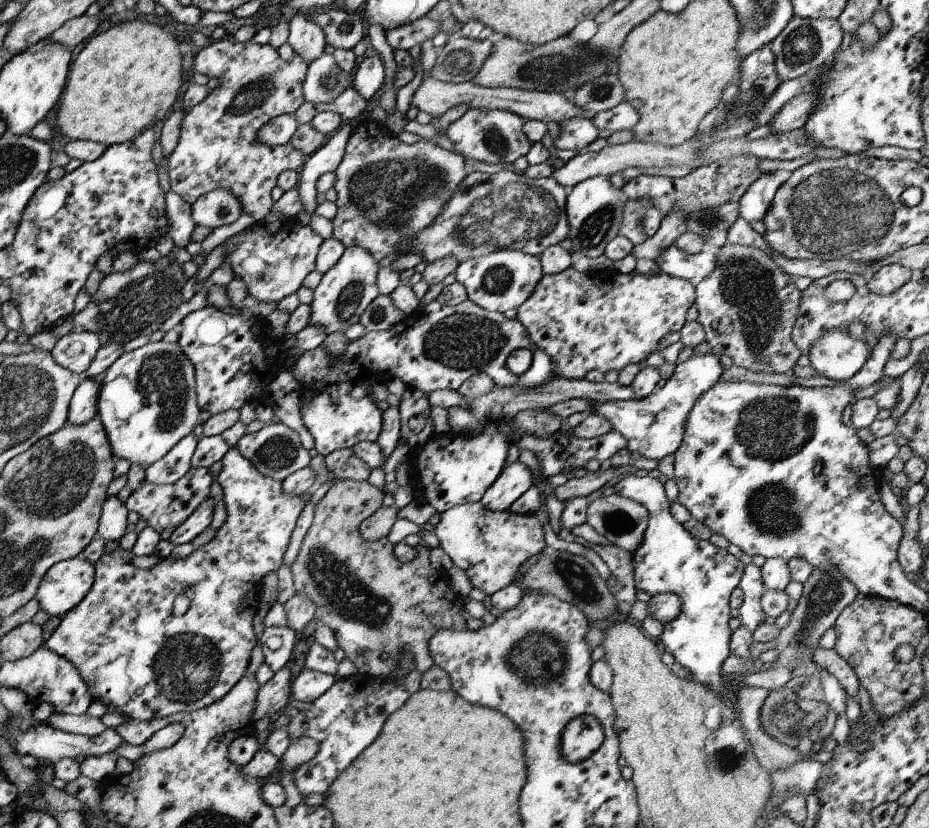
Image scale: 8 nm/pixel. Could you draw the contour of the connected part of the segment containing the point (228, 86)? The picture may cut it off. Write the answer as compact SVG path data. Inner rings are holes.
M230 37L211 40L204 48L195 51L192 70L216 78L218 86L208 96L193 107L184 107L179 141L172 154L168 156L168 172L171 189L190 204L198 201L203 194L216 189L230 191L242 205L242 214L254 218L255 224L264 219L273 207L270 192L277 185L281 172L292 169L299 171L306 157L290 143L269 147L255 142L255 136L261 126L280 115L294 115L305 102L303 82L308 73L308 62L294 55L292 60L284 61L276 48L268 45L253 45L251 42L236 43Z

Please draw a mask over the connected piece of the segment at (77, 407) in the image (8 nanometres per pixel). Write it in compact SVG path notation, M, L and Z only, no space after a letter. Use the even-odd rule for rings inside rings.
M88 377L75 390L74 399L70 406L70 421L66 424L78 425L92 420L97 415L97 402L101 382L94 377Z

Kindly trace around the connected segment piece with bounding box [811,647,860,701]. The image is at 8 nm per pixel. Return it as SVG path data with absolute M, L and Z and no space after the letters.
M816 647L811 658L817 664L818 669L828 670L839 680L841 687L844 688L847 694L854 696L858 701L857 694L860 682L857 673L844 658L839 656L834 648Z

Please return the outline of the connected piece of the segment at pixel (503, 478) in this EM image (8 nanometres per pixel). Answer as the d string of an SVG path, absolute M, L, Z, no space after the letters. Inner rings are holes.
M517 461L504 467L500 476L486 490L479 502L488 510L502 512L508 510L532 485L530 470Z

